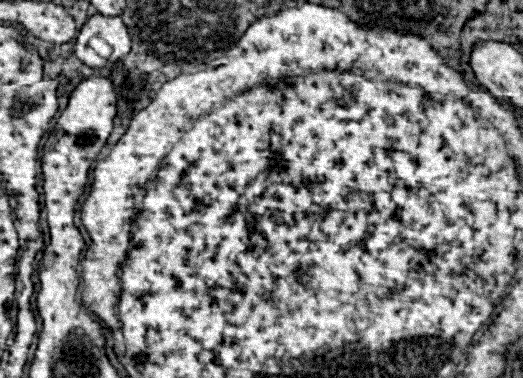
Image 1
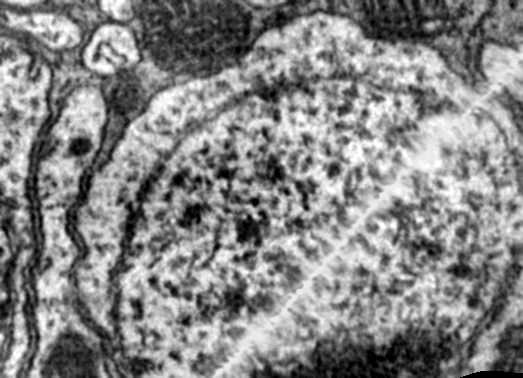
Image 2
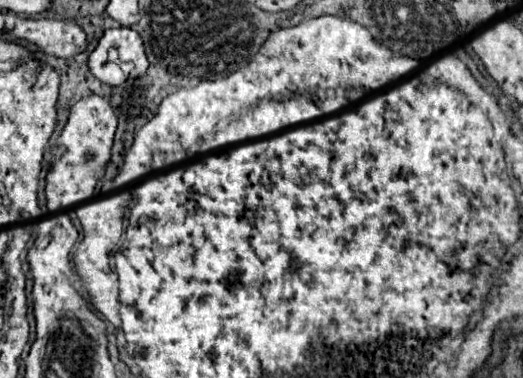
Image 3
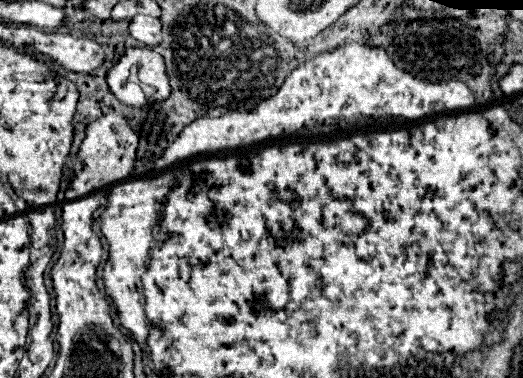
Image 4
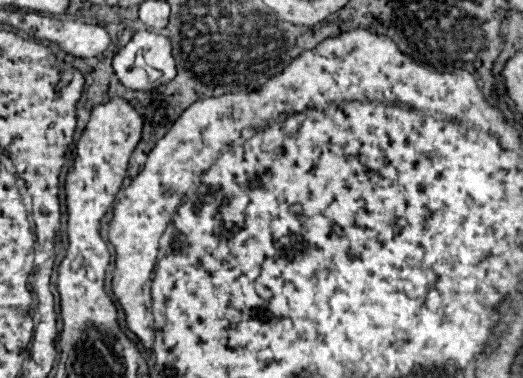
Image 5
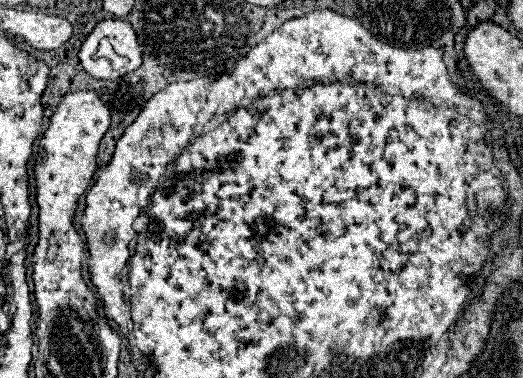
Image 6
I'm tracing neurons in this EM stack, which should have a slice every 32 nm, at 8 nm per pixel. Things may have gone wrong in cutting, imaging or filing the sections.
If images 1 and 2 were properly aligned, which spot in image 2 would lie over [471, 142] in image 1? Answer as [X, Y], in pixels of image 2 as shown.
[472, 136]

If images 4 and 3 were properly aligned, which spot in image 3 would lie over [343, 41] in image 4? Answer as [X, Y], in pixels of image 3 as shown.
[319, 14]

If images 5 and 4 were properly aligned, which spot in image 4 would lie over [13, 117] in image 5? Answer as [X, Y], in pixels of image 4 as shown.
[6, 132]

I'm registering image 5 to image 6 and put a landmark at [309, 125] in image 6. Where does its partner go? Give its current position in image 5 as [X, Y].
[340, 145]

